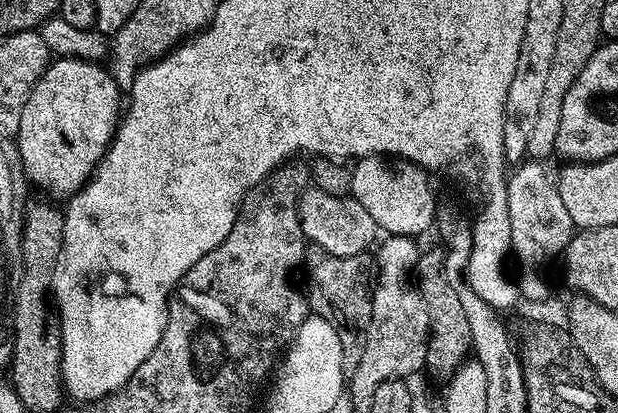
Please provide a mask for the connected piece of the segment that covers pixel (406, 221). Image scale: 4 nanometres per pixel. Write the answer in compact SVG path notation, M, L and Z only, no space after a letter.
M372 154L352 163L351 197L367 208L378 231L386 235L408 234L418 236L434 225L437 216L437 198L429 187L430 175L405 158Z

